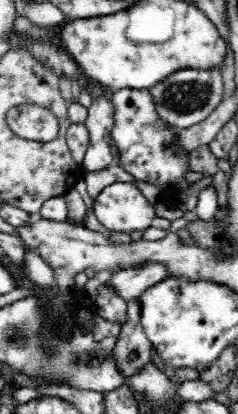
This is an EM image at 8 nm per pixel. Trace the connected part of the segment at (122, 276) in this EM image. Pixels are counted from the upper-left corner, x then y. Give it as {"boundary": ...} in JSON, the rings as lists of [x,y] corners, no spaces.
{"boundary":[[[145,263],[115,272],[106,282],[126,302],[139,297],[149,287],[168,277],[166,267],[160,263]]]}

